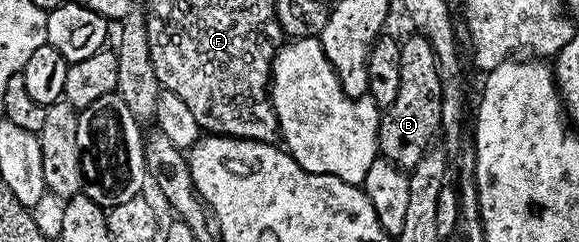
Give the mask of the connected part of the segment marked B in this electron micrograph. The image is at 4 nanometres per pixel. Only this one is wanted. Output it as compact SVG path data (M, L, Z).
M413 34L406 43L400 44L399 93L395 93L395 101L391 101L391 105L381 111L381 124L377 130L380 154L402 169L412 169L419 165L434 142L433 134L438 134L441 125L440 83L436 75L439 56L423 34Z

